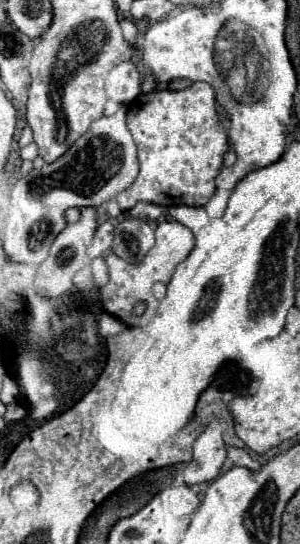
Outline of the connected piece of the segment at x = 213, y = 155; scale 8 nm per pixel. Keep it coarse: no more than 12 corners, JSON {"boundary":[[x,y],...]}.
{"boundary":[[209,83],[139,95],[117,195],[203,207],[229,149]]}

